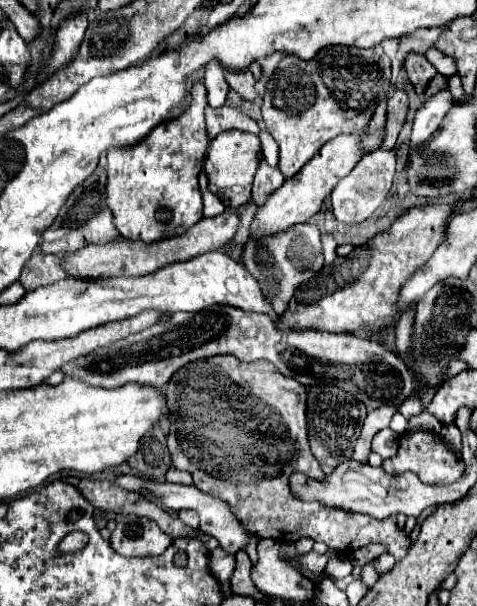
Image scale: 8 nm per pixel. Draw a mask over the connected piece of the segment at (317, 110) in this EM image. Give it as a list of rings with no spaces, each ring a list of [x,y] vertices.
[[[381,45],[373,49],[355,49],[355,47],[327,47],[321,49],[311,61],[299,61],[299,57],[283,57],[273,77],[267,81],[263,95],[263,121],[269,133],[279,143],[279,171],[285,179],[295,177],[301,167],[331,139],[351,129],[365,129],[377,109],[385,99],[385,93],[391,83],[391,61],[383,53]]]

